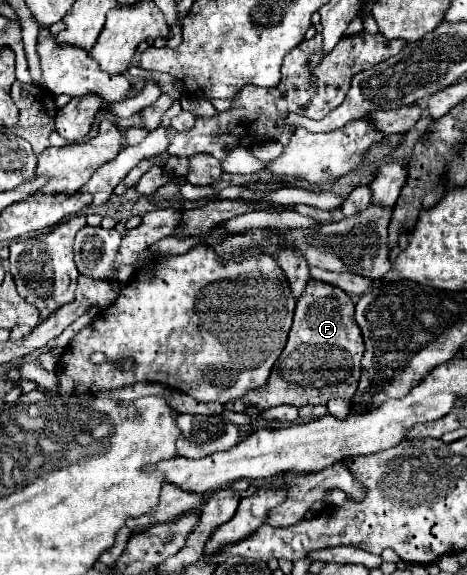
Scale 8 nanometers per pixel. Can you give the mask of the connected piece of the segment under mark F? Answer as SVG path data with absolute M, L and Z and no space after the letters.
M310 278L302 298L298 298L288 342L274 364L266 386L250 390L246 398L226 402L224 408L232 412L244 412L246 408L264 412L282 404L300 408L304 404L326 404L332 398L350 400L358 386L362 354L364 340L358 324L354 322L352 298L340 288L326 286L326 282Z

